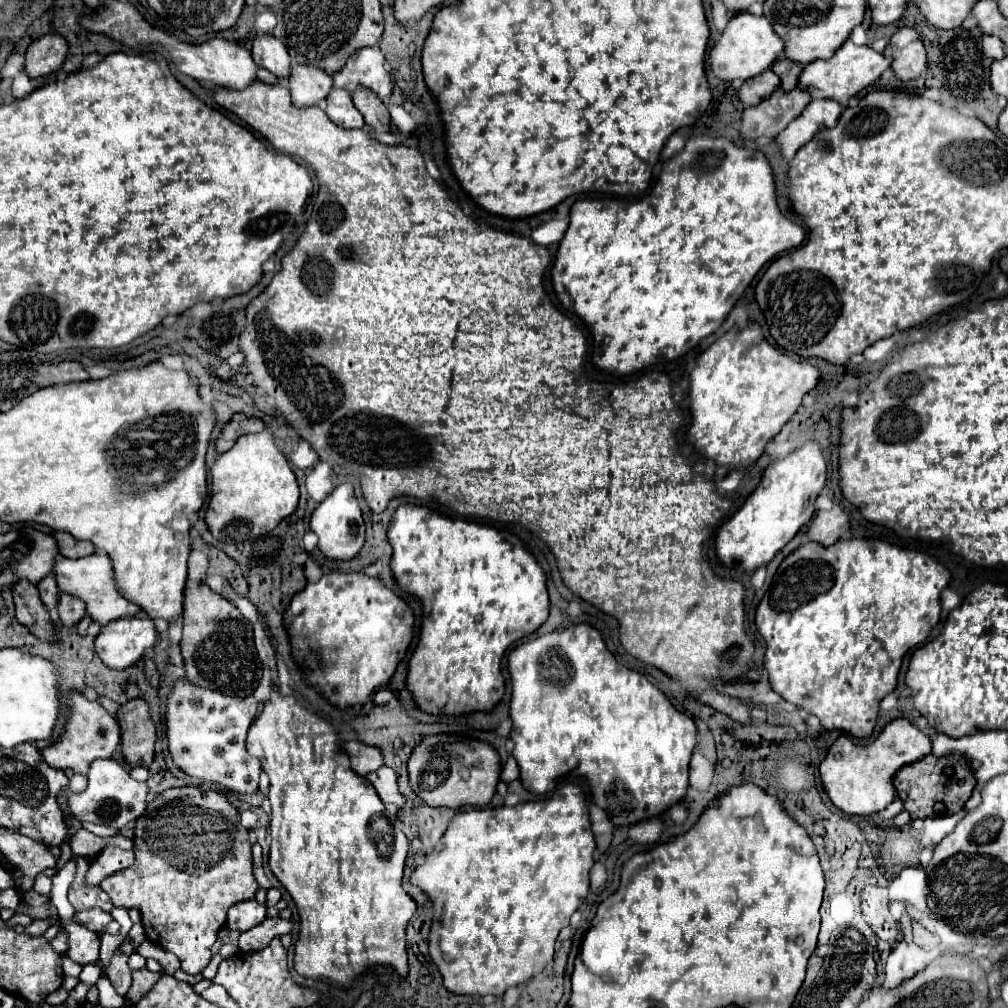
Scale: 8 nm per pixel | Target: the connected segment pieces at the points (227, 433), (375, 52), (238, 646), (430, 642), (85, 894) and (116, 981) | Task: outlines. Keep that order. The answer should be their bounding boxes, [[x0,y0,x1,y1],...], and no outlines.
[[215,413,265,453],[333,47,393,99],[181,581,263,697],[387,503,549,715],[69,857,113,911],[95,947,131,997]]

